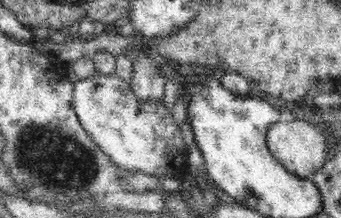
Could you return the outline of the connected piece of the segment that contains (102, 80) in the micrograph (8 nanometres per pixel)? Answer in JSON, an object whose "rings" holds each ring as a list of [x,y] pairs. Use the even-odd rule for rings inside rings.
{"rings":[[[96,72],[96,75],[87,77],[74,83],[74,110],[78,114],[80,124],[84,126],[84,130],[88,132],[88,136],[108,154],[110,160],[122,170],[138,171],[147,174],[150,177],[168,177],[174,178],[176,171],[187,171],[188,163],[188,145],[184,143],[182,131],[176,126],[176,121],[172,116],[172,112],[164,104],[163,100],[154,102],[154,100],[146,100],[140,102],[138,96],[134,94],[130,82],[114,74],[102,74]],[[182,157],[182,162],[174,165],[174,159]]]}

